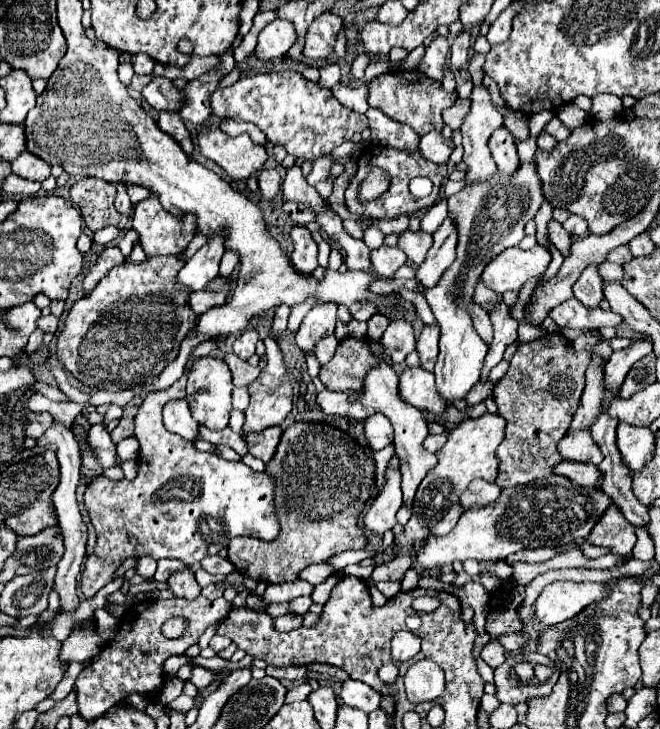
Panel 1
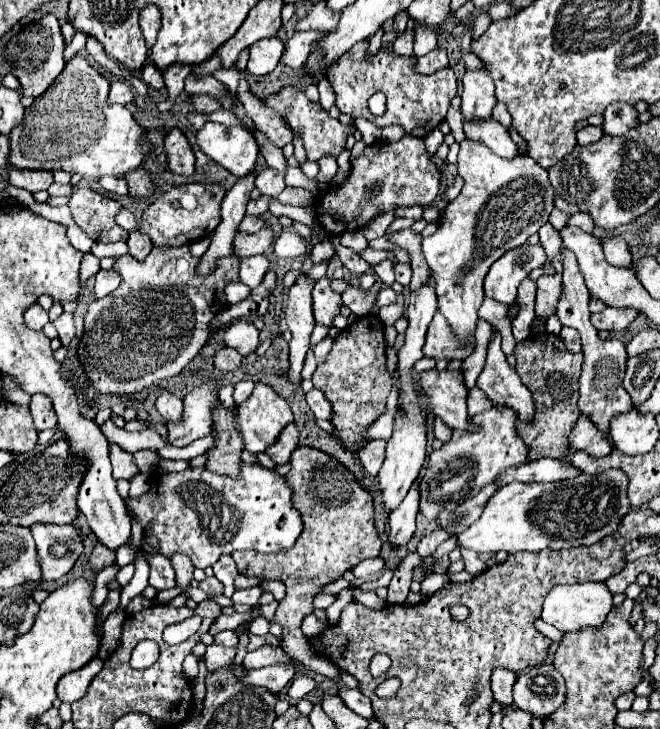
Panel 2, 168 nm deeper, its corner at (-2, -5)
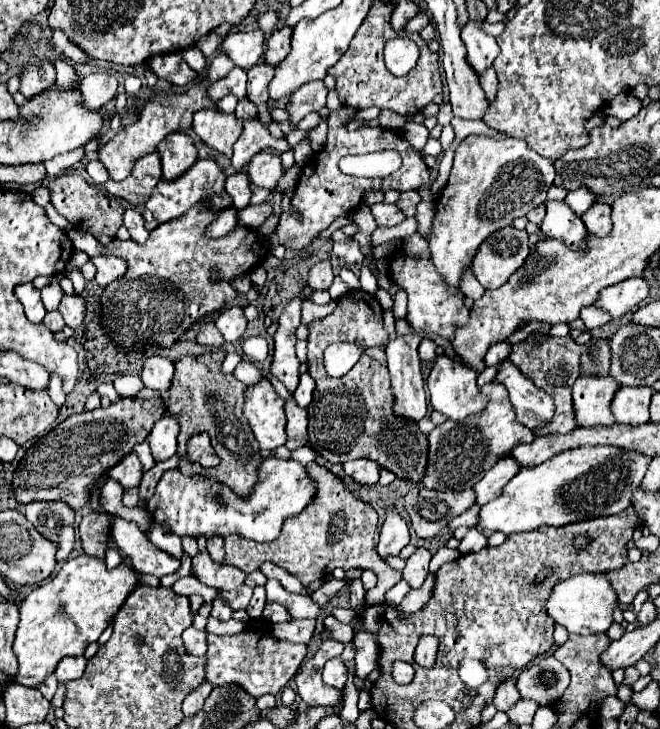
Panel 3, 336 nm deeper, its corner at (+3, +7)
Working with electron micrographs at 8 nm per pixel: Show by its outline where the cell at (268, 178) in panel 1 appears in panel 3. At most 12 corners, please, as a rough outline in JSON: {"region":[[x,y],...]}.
{"region":[[258,152],[248,166],[252,184],[274,190],[282,176],[276,152]]}

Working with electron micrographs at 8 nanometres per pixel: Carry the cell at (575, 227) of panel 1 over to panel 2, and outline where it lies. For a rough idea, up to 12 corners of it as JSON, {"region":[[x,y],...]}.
{"region":[[573,214],[569,218],[571,226],[579,226],[585,232],[593,232],[595,222],[591,216]]}

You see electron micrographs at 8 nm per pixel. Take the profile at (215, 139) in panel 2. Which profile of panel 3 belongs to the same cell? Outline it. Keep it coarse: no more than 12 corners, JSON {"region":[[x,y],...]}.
{"region":[[198,110],[192,122],[202,142],[228,158],[242,134],[234,114]]}

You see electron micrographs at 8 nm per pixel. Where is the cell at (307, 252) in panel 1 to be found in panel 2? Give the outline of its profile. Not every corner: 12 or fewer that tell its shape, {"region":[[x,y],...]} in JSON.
{"region":[[299,278],[285,308],[291,384],[301,384],[315,326],[313,282]]}

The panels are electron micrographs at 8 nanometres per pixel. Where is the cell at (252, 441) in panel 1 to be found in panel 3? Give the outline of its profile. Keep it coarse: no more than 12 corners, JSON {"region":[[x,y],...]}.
{"region":[[286,402],[286,448],[308,442],[308,412]]}

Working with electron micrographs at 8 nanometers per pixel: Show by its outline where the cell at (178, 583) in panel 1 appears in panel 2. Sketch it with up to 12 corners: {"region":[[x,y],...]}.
{"region":[[171,556],[177,584],[187,586],[195,570],[187,556]]}

